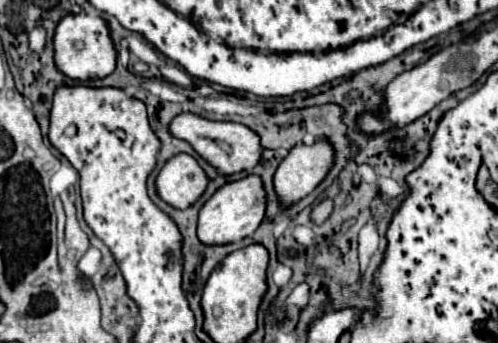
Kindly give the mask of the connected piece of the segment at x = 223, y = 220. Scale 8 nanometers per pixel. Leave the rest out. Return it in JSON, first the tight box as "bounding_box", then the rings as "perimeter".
{"bounding_box":[198,175,266,243],"perimeter":[[[248,175],[244,179],[226,183],[220,187],[200,209],[198,215],[198,237],[202,243],[234,243],[252,235],[262,223],[266,213],[266,189],[258,175]]]}

